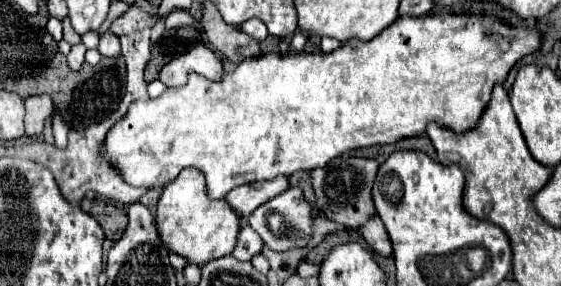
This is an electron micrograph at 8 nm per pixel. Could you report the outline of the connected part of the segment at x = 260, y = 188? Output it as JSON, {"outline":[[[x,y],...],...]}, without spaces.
{"outline":[[[277,177],[275,181],[239,185],[225,195],[225,201],[241,219],[247,219],[255,207],[259,207],[263,201],[267,201],[267,197],[275,197],[275,193],[281,193],[287,187],[289,187],[287,177]]]}

